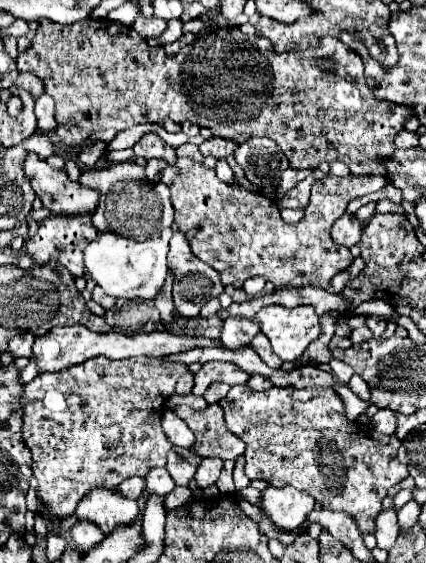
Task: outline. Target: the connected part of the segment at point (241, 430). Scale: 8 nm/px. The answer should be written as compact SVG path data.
M241 384L233 386L219 404L225 412L229 432L239 436L247 446L245 474L251 480L263 480L275 488L293 486L297 490L305 490L323 508L343 510L355 516L363 534L375 534L375 518L381 512L381 502L387 496L387 490L409 476L407 466L397 460L401 442L395 436L385 438L383 434L377 434L377 430L369 430L367 424L349 422L345 418L341 398L329 388L271 388L255 392Z

